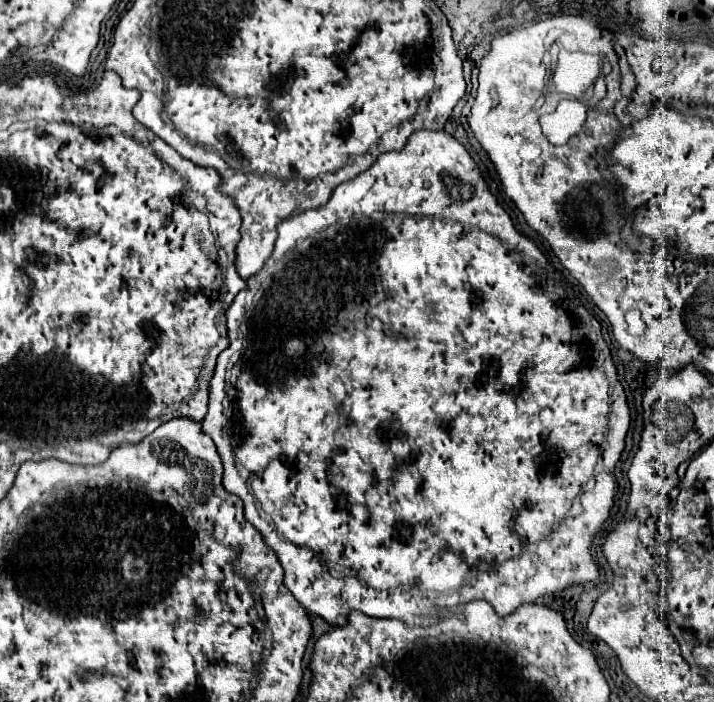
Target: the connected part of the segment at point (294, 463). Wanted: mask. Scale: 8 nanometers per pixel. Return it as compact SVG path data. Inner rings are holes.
M416 131L416 133L414 133L414 135L412 135L412 137L410 137L410 139L408 139L408 143L406 143L406 145L404 145L404 149L402 149L402 151L398 151L398 153L382 153L382 155L380 155L380 157L378 157L378 161L376 161L376 163L374 163L374 165L372 165L372 167L370 167L370 169L368 169L368 171L364 171L364 173L362 173L362 175L358 175L358 177L356 177L356 179L352 179L352 181L348 181L348 183L342 183L342 185L338 185L338 187L336 187L336 189L334 189L334 193L332 193L332 197L330 197L330 201L328 201L328 203L326 203L326 205L324 205L324 207L320 207L320 209L310 209L310 211L304 211L304 213L300 213L300 215L296 215L296 217L292 217L292 219L286 219L286 221L282 221L282 223L280 223L280 225L278 225L278 226L277 226L277 233L278 233L278 238L277 238L277 239L276 239L276 243L275 243L275 245L274 245L274 249L273 249L273 251L272 251L272 253L271 253L271 255L270 255L270 257L269 257L269 258L268 258L268 261L266 261L266 263L265 263L265 264L264 264L264 266L263 266L263 268L262 268L262 269L261 269L261 270L260 270L260 271L259 271L259 272L258 272L258 273L256 273L256 274L254 274L254 275L252 275L252 276L251 276L251 277L250 277L250 278L249 278L249 279L248 279L248 280L247 280L247 281L246 281L246 283L247 283L247 288L248 288L248 289L245 289L245 290L243 290L243 291L240 291L240 293L238 293L238 294L237 294L237 296L236 296L236 297L235 297L235 299L234 299L234 300L233 300L233 302L232 302L232 304L231 304L231 305L230 305L230 307L229 307L229 308L228 308L228 309L227 309L227 311L226 311L226 327L227 327L227 333L228 333L228 321L230 321L230 319L228 319L228 315L232 315L232 317L236 317L236 315L240 315L240 313L242 313L242 315L244 315L244 329L240 329L240 331L242 331L242 335L244 335L244 341L242 341L242 351L238 351L238 353L240 353L240 357L238 357L238 358L236 358L236 357L237 357L237 356L235 356L235 357L234 357L234 356L233 356L233 355L228 355L228 354L229 354L229 353L230 353L230 352L229 352L229 350L228 350L228 351L226 351L226 352L227 352L227 354L223 354L223 353L224 353L224 352L222 352L222 353L221 353L221 354L220 354L220 355L219 355L219 356L218 356L218 359L217 359L217 363L216 363L216 367L215 367L215 371L214 371L214 375L213 375L213 377L212 377L212 379L210 379L210 409L208 409L208 415L206 415L206 417L204 417L204 421L202 421L202 433L204 433L204 435L208 435L208 437L210 437L210 439L212 439L212 441L214 441L214 443L216 443L216 447L218 447L218 453L220 453L220 459L222 459L222 465L224 465L224 479L222 479L222 483L224 483L224 489L226 489L226 491L228 491L228 493L234 493L234 495L238 495L238 497L240 497L240 499L242 499L242 501L244 501L244 515L246 515L246 519L248 519L248 521L250 521L250 523L252 523L252 525L254 525L254 529L256 529L256 531L258 531L258 533L262 533L262 539L264 539L264 541L266 541L266 543L268 543L268 545L270 545L270 547L272 547L272 549L274 549L274 551L276 551L276 553L278 553L278 559L280 559L280 537L284 537L284 539L286 539L286 541L290 541L290 543L294 543L294 545L284 545L284 553L282 553L282 557L286 557L286 559L284 559L284 563L282 563L282 567L284 567L284 585L286 585L286 587L288 587L288 589L290 589L290 593L292 593L292 595L294 595L294 597L296 597L296 599L298 599L298 603L300 603L300 605L302 605L302 607L304 607L304 609L306 609L306 611L310 611L310 613L314 613L314 615L318 615L318 617L322 617L322 619L324 619L324 621L328 621L328 623L332 623L332 625L340 625L340 627L342 627L342 625L346 625L346 623L348 623L348 615L350 615L350 611L362 611L362 613L366 613L366 615L370 615L370 617L376 617L376 613L368 613L368 601L380 601L380 597L384 597L384 601L380 601L380 605L388 605L388 597L392 597L392 593L396 593L396 591L394 591L394 589L408 589L408 595L410 595L410 597L412 597L412 599L410 599L410 601L406 601L406 597L404 597L404 595L400 595L400 597L396 597L396 605L398 605L398 609L400 609L400 607L402 607L402 609L404 609L404 607L406 607L406 605L408 605L408 607L412 607L412 615L414 615L414 617L408 617L408 615L406 615L406 613L404 613L404 611L402 611L402 613L396 613L396 615L398 615L398 617L400 617L400 621L404 621L404 623L406 623L406 621L410 621L410 623L408 623L408 625L416 625L416 621L420 621L420 623L422 623L422 621L438 621L438 623L440 623L440 621L442 621L442 619L444 619L444 613L446 613L446 611L448 611L448 609L454 609L454 607L458 607L458 605L466 605L466 603L470 603L470 601L474 601L474 599L484 599L484 601L488 601L488 603L490 603L490 605L492 605L492 607L494 607L494 611L496 611L496 613L498 613L498 615L500 615L500 607L502 607L502 605L504 605L504 599L508 599L508 601L510 601L510 605L514 605L514 601L518 601L518 595L520 595L520 597L522 597L522 599L526 599L526 597L528 597L528 599L530 599L530 597L532 597L532 595L538 595L538 599L542 599L542 597L546 597L546 595L552 595L552 593L558 593L558 591L564 591L564 589L568 589L568 587L572 587L572 585L578 585L578 583L588 583L588 581L596 581L596 579L598 579L598 577L600 577L600 569L598 569L598 565L596 565L596 561L594 561L594 557L592 557L592 539L594 539L594 535L596 535L596 531L598 531L598 529L600 529L600 527L602 527L602 525L604 525L604 521L606 521L606 519L608 519L608 517L610 517L610 509L612 509L612 505L614 505L614 497L616 497L616 493L618 493L618 485L616 485L616 479L614 479L614 465L616 465L616 463L618 463L618 459L620 459L620 453L622 453L622 449L624 449L624 437L626 437L626 431L628 431L628 427L630 427L630 409L628 409L628 405L626 405L626 395L624 395L624 389L622 389L622 385L620 385L620 381L618 381L618 375L616 375L616 367L614 367L614 363L612 363L612 355L611 355L611 351L608 351L608 349L606 349L606 351L604 351L604 352L603 352L603 351L602 351L602 348L603 348L603 349L604 349L604 348L605 348L605 347L608 347L608 345L607 345L607 343L606 343L606 342L605 342L605 340L604 340L604 338L603 338L603 335L602 335L602 332L601 332L601 324L600 324L600 323L599 323L599 322L598 322L598 321L596 321L596 319L594 319L594 317L592 317L592 315L590 315L590 317L588 317L588 315L582 315L582 319L576 319L576 315L572 315L572 311L570 311L570 309L568 309L568 303L566 303L566 289L564 289L564 287L562 287L562 283L558 283L558 281L556 281L556 277L548 277L548 273L556 273L556 269L554 269L554 267L552 267L552 265L550 265L550 263L548 263L548 259L546 259L546 257L544 257L544 255L542 255L542 251L540 251L540 249L538 249L538 247L536 247L536 245L534 245L534 243L532 243L532 241L528 241L528 239L524 239L524 237L522 237L522 235L520 235L520 233L518 233L518 231L516 231L516 229L514 229L514 223L512 223L512 219L510 219L510 215L508 215L508 213L506 213L506 211L504 211L504 209L502 209L502 207L500 207L500 205L498 205L498 201L496 201L496 197L494 197L494 195L492 195L492 193L490 193L490 191L488 191L488 185L486 185L486 181L484 181L484 179L482 179L482 175L480 175L480 171L478 171L478 167L476 167L476 163L474 163L474 161L472 161L472 157L470 157L470 155L468 155L468 151L466 151L466 149L464 149L464 145L460 145L460 143L458 143L458 141L456 141L456 139L454 139L454 137L452 137L452 135L448 135L448 133L444 133L444 131ZM364 231L366 231L366 235L386 235L386 237L388 237L388 243L365 243L365 242L364 242L364 237L366 237L366 235L362 235L362 233L364 233ZM236 461L238 461L238 463L240 463L240 465L242 465L242 469L236 469ZM238 473L240 473L240 475L242 475L242 477L244 477L244 483L238 483Z

